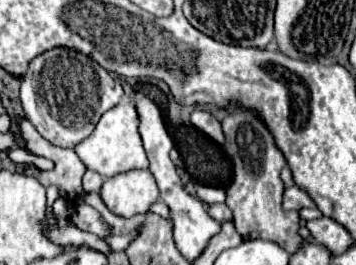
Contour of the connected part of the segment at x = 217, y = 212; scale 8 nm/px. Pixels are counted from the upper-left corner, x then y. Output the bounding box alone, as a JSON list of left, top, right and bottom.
[209,203,231,221]

